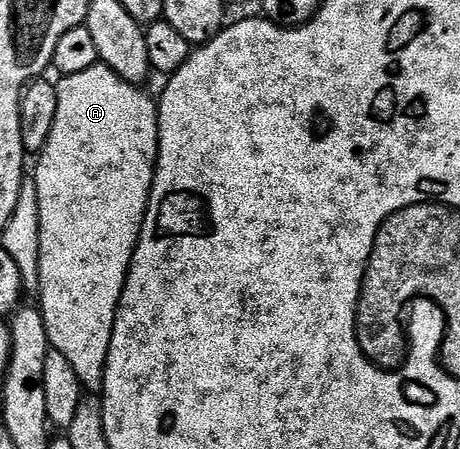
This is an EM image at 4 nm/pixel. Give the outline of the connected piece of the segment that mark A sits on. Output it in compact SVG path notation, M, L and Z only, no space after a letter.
M97 63L89 70L81 70L81 74L64 76L58 81L57 118L53 122L53 130L49 134L49 142L39 153L39 160L33 177L37 188L37 206L40 214L40 250L39 250L39 285L37 289L37 307L43 314L47 343L52 349L60 351L75 371L82 387L87 390L102 389L105 378L105 362L109 354L109 342L115 325L115 311L119 308L119 299L127 281L127 271L131 268L131 259L143 229L143 219L147 213L147 203L151 197L151 183L155 177L155 161L159 158L159 114L154 99L150 100L142 91L142 87L125 82L116 76L111 68Z

